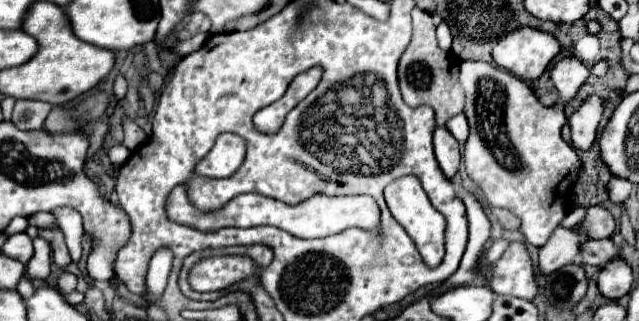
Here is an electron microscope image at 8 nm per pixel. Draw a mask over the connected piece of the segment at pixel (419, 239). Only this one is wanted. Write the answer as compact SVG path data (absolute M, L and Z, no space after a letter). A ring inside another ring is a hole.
M403 176L403 178L397 178L393 180L387 188L385 188L385 200L387 200L387 206L391 210L391 214L397 218L397 222L407 230L407 234L411 234L411 240L417 244L417 250L423 258L423 262L429 267L436 267L441 264L444 254L445 254L445 218L441 212L437 212L419 178L417 176Z

